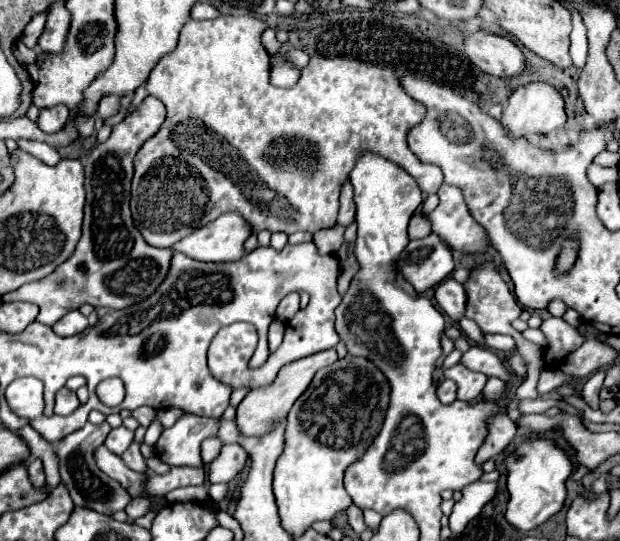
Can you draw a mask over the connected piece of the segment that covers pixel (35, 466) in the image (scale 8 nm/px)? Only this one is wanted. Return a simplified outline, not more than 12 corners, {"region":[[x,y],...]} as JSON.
{"region":[[40,459],[28,463],[28,475],[36,489],[44,485]]}

